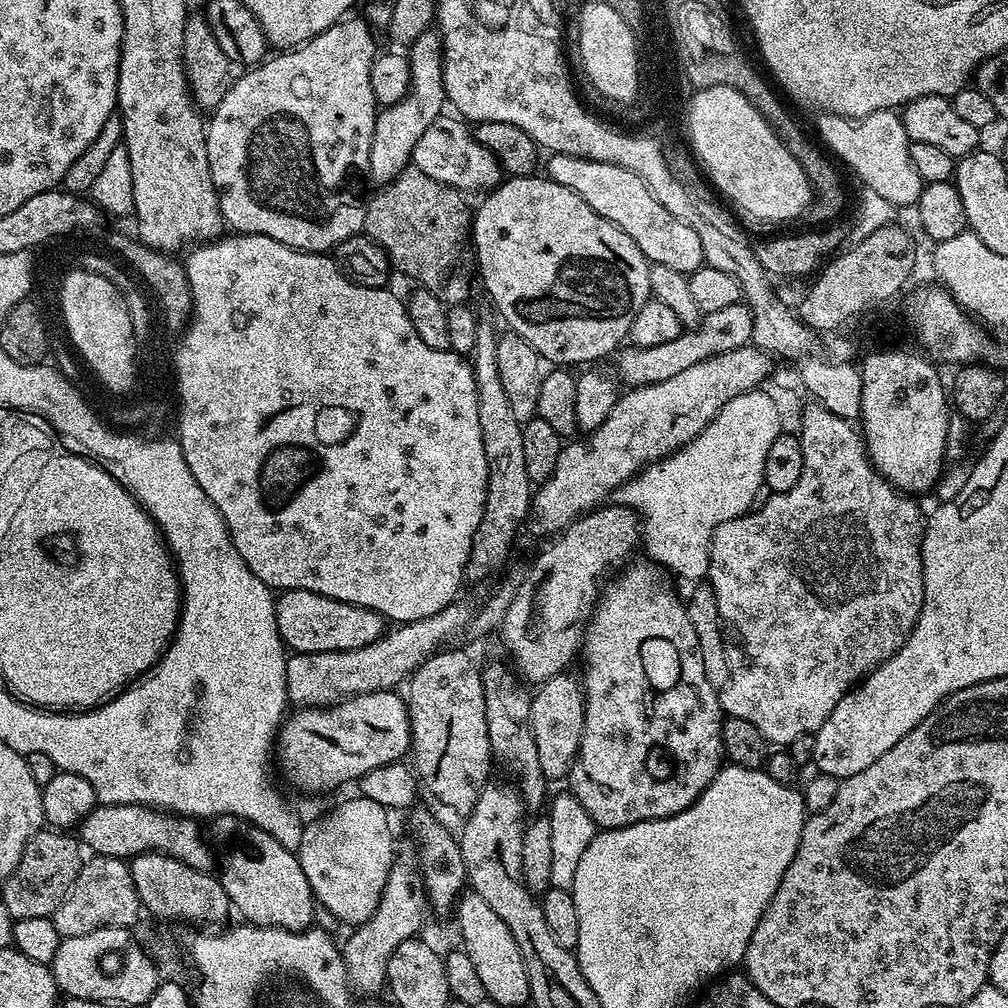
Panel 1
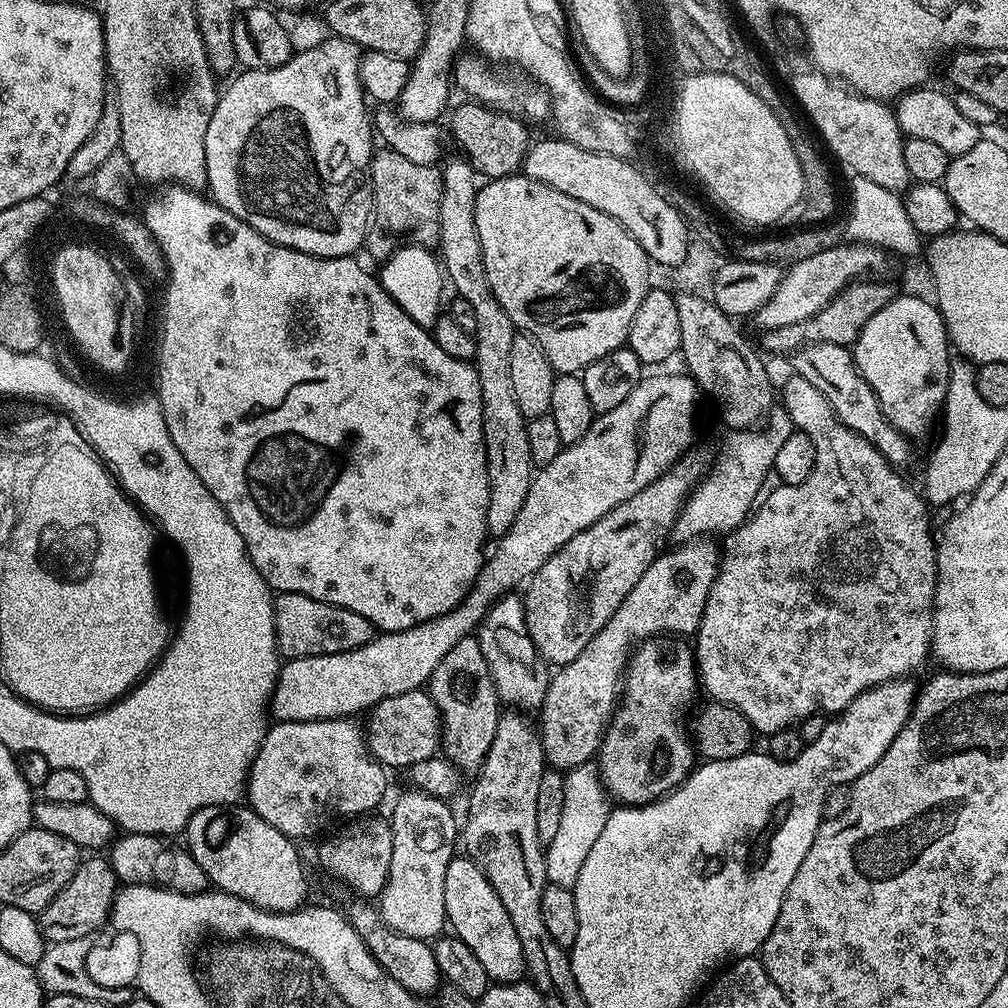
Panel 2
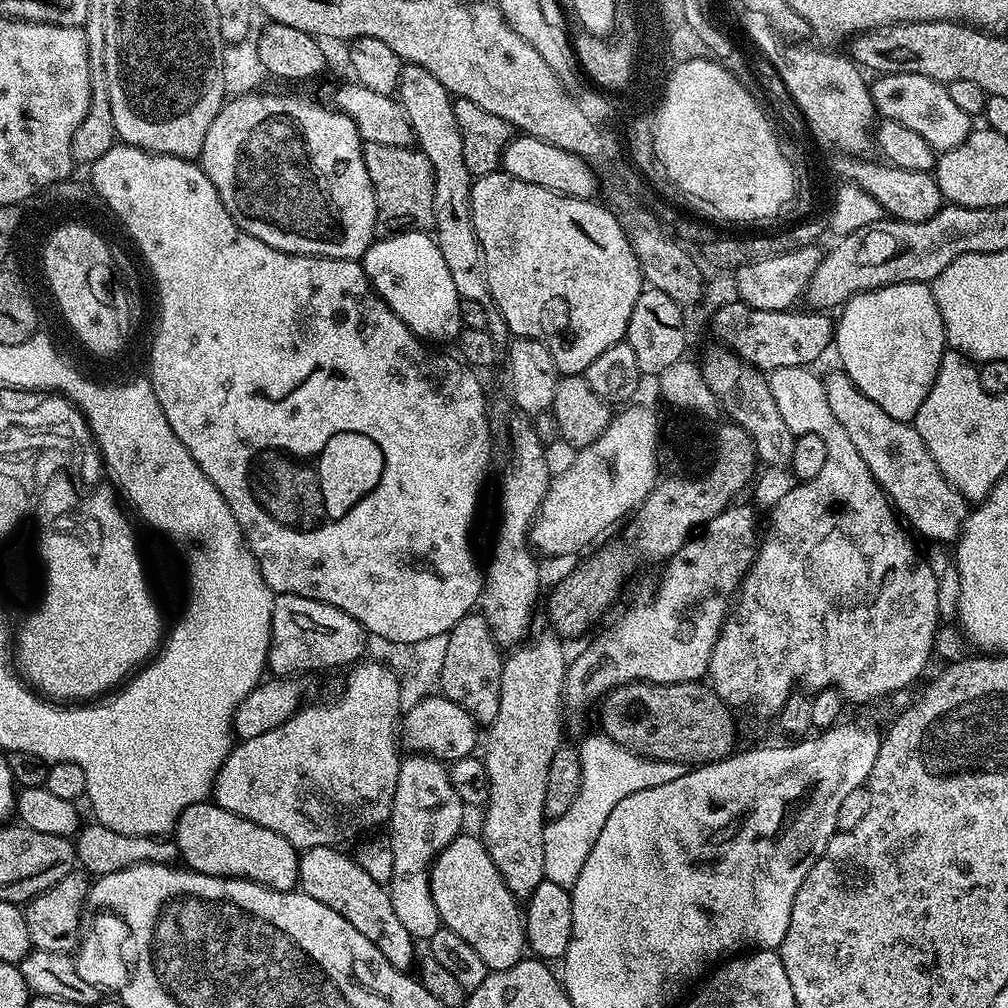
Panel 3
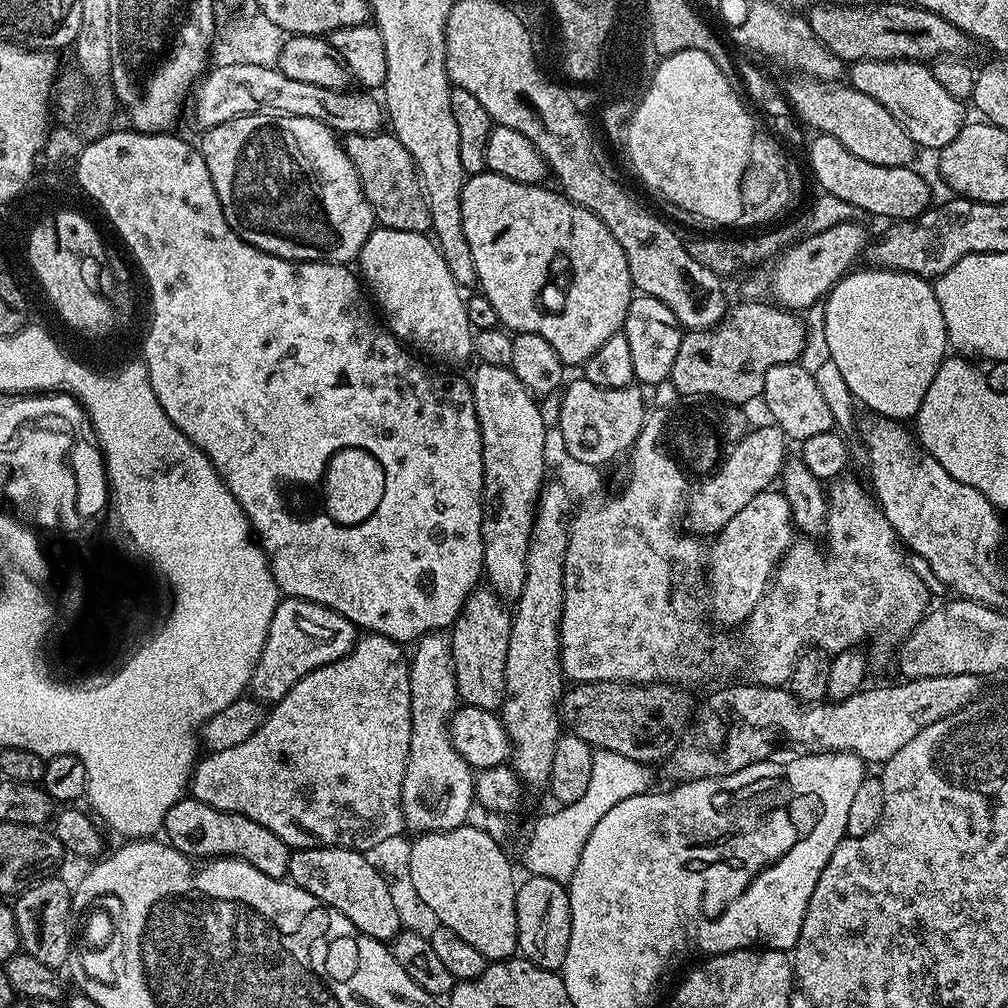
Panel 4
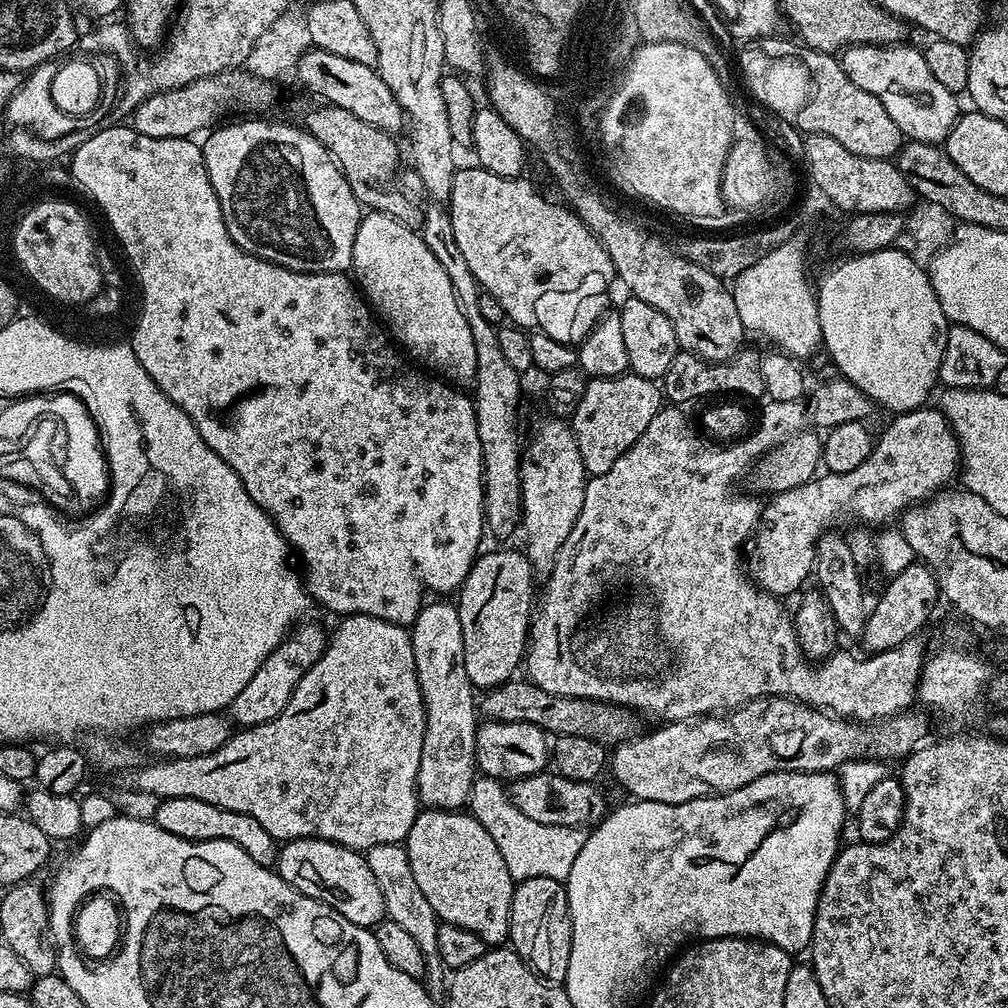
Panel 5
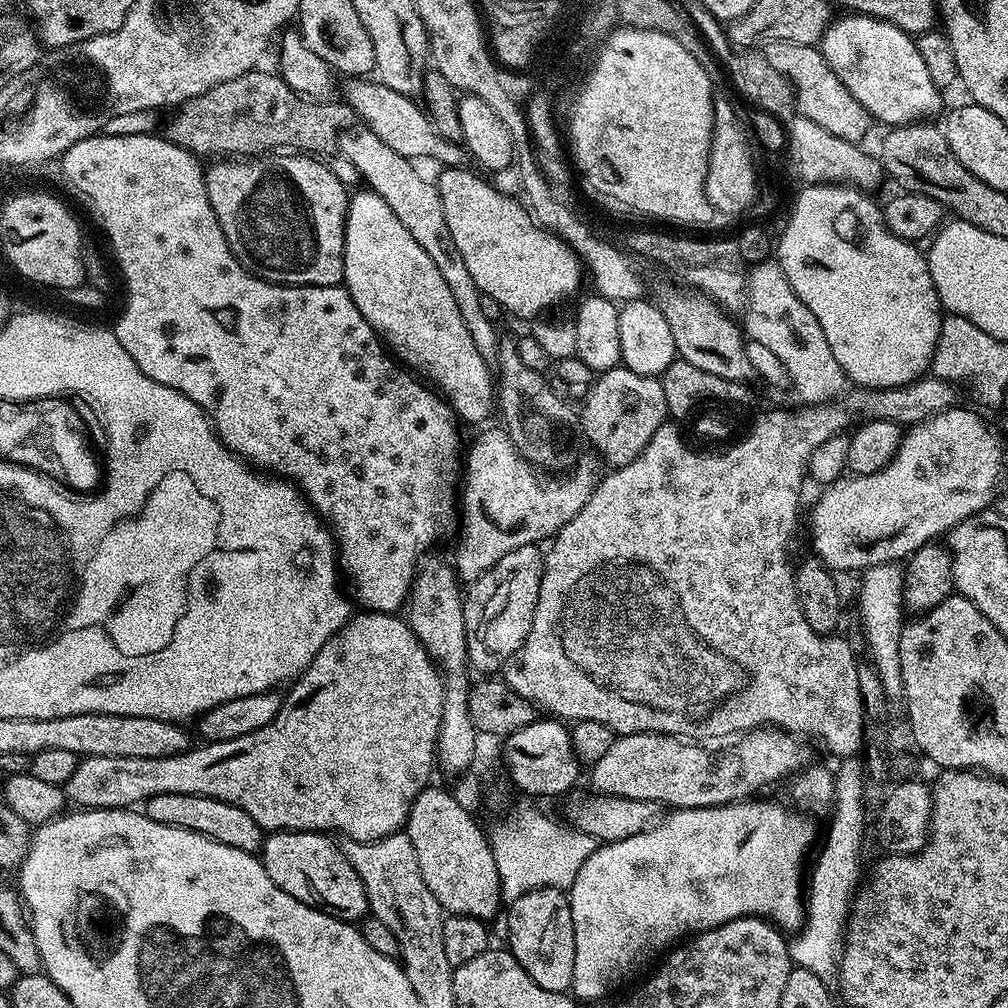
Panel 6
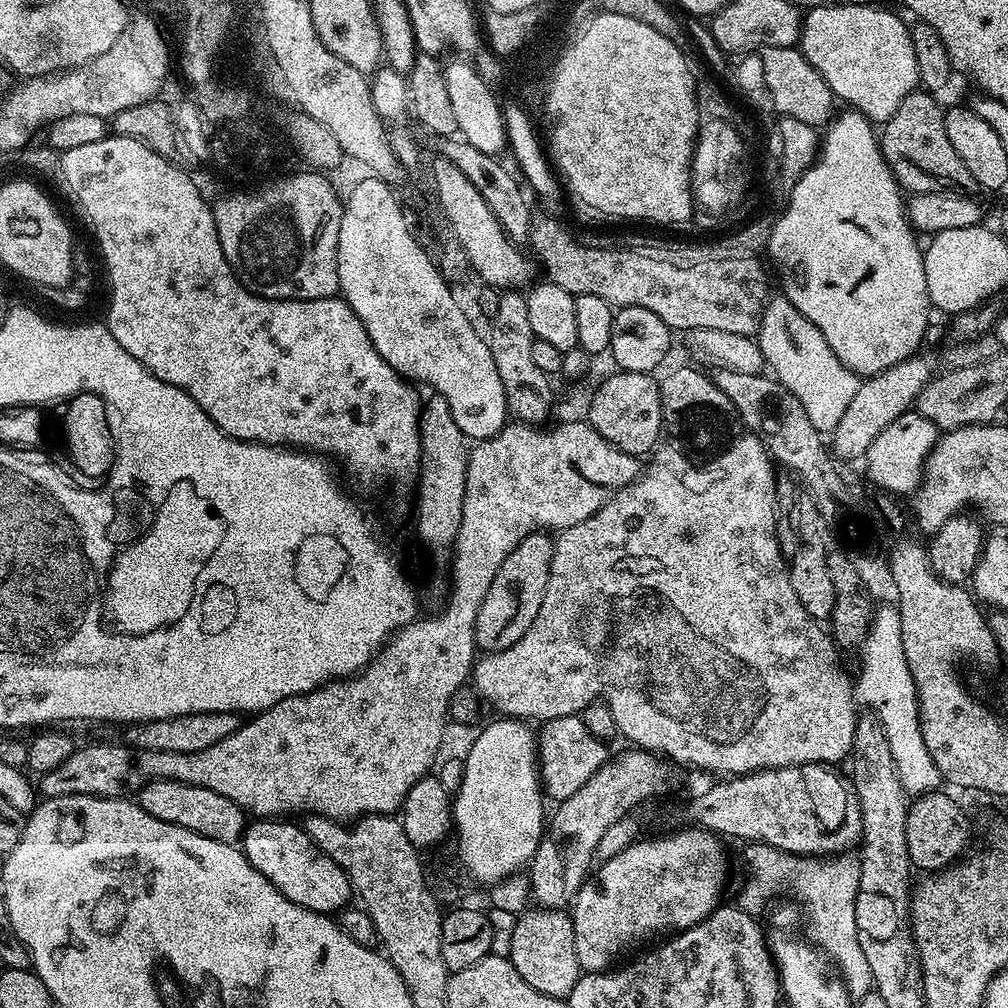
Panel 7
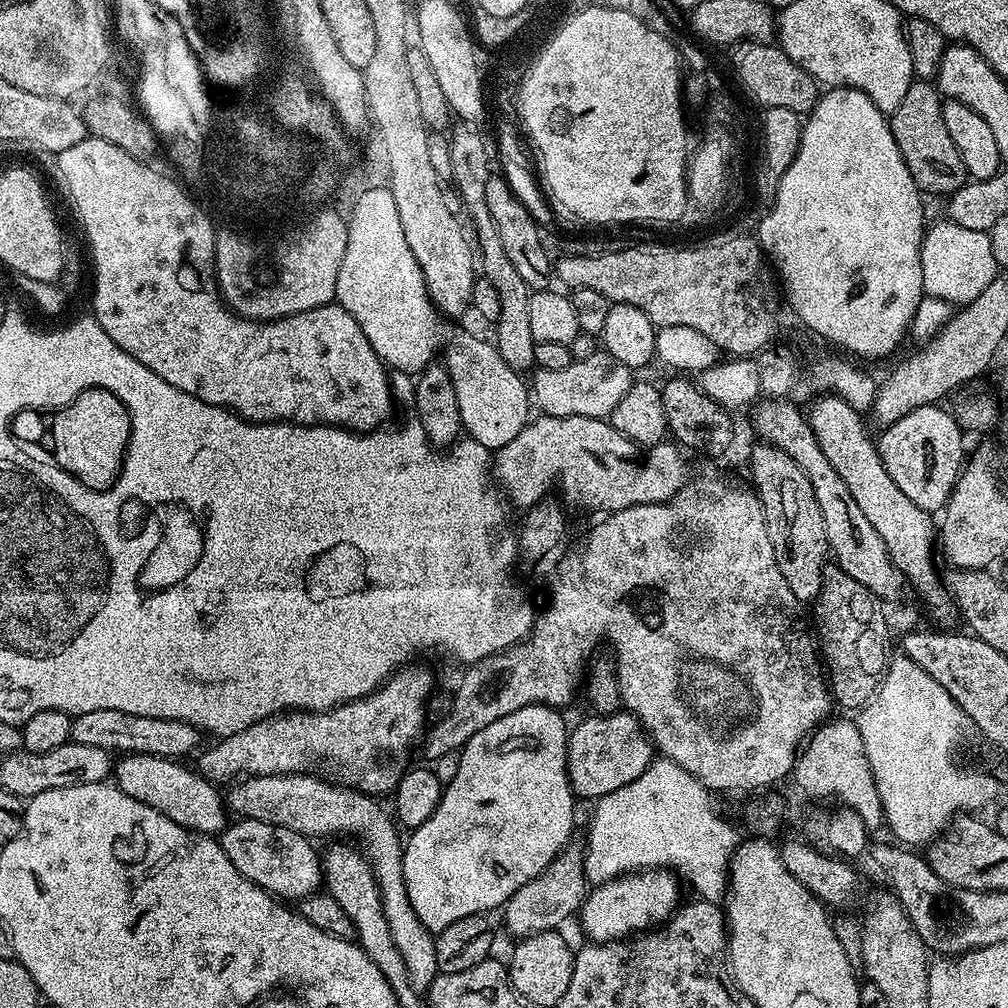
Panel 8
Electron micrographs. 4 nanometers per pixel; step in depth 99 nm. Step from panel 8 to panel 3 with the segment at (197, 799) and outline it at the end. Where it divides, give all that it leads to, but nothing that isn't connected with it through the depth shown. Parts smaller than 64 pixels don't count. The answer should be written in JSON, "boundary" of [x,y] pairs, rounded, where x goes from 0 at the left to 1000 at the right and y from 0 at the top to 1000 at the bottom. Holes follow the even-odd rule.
{"boundary":[[[213,796],[193,798],[181,804],[175,813],[173,832],[178,852],[189,864],[205,869],[232,869],[235,873],[247,873],[273,885],[289,885],[297,878],[298,845],[291,837],[284,835],[280,827],[272,827],[272,823],[264,823],[264,819],[256,819],[256,815],[248,815],[228,804],[217,802]]]}

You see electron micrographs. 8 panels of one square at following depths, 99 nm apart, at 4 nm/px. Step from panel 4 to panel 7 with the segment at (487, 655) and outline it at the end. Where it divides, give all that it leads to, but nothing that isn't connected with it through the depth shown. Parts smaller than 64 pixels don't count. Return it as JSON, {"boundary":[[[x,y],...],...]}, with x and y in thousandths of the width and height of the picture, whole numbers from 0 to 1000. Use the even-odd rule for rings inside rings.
{"boundary":[[[543,527],[526,529],[510,542],[502,558],[498,558],[498,565],[490,569],[490,577],[486,577],[482,593],[478,593],[472,614],[472,641],[477,648],[497,647],[510,641],[510,637],[526,625],[530,613],[534,613],[534,604],[542,590],[542,577],[546,577],[549,539]]]}

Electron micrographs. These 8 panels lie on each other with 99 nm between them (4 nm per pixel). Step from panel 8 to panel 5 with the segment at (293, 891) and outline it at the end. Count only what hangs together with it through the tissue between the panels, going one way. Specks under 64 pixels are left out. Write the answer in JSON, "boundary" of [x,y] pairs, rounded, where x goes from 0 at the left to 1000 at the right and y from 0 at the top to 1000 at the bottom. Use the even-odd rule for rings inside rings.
{"boundary":[[[288,833],[277,842],[272,861],[285,877],[292,879],[292,883],[335,903],[339,911],[355,919],[369,923],[382,912],[381,892],[379,883],[375,883],[375,871],[371,871],[371,863],[367,863],[364,852],[350,841],[340,841],[338,837],[326,833]]]}

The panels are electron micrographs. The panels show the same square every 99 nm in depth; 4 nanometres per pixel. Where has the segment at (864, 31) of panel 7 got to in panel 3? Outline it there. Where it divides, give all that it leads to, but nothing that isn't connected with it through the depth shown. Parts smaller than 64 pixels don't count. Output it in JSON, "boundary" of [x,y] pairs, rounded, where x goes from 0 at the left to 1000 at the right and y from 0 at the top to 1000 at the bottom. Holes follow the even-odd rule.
{"boundary":[[[882,71],[870,74],[863,86],[865,104],[876,118],[895,121],[895,125],[915,133],[915,137],[919,137],[930,152],[942,150],[966,130],[965,116],[960,115],[958,109],[953,109],[943,99],[939,86],[927,77],[919,77],[915,73]]]}

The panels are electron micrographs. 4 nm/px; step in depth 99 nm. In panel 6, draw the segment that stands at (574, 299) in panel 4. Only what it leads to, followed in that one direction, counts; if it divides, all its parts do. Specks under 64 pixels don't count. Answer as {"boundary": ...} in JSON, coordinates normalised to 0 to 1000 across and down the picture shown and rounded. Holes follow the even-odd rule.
{"boundary":[[[444,165],[438,171],[440,172],[432,176],[431,182],[438,196],[438,208],[442,208],[442,224],[446,224],[450,244],[454,244],[454,252],[458,252],[479,293],[490,296],[490,300],[497,302],[505,314],[517,313],[527,318],[574,288],[577,263],[567,247],[552,231],[536,225],[511,193],[508,195],[495,190],[475,175],[475,170],[467,171],[464,165]]]}

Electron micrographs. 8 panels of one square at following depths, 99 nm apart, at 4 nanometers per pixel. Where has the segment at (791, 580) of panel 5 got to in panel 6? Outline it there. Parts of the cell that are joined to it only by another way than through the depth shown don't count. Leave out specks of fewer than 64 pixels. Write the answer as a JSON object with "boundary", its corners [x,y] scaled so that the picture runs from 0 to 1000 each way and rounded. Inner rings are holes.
{"boundary":[[[952,404],[939,405],[938,409],[932,409],[929,413],[924,413],[904,422],[894,432],[893,441],[887,450],[887,454],[875,466],[858,472],[846,471],[844,474],[831,475],[814,487],[817,489],[811,494],[810,501],[806,504],[806,544],[810,547],[807,549],[817,559],[818,563],[829,569],[834,569],[833,567],[849,567],[848,569],[853,569],[856,568],[857,564],[866,563],[872,560],[888,560],[900,557],[901,553],[906,552],[916,540],[926,539],[930,534],[936,533],[942,528],[943,524],[952,520],[955,516],[969,512],[971,508],[977,507],[983,501],[980,499],[987,494],[988,483],[992,480],[992,471],[996,468],[996,437],[970,410],[963,409],[960,405]]]}

